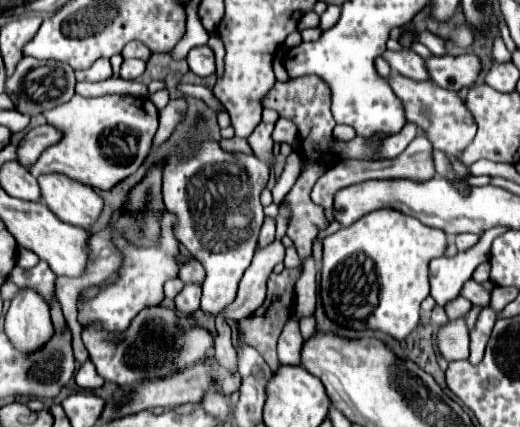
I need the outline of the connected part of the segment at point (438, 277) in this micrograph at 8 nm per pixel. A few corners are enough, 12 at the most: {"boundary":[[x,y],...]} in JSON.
{"boundary":[[486,230],[472,249],[430,261],[430,295],[440,307],[458,297],[504,231]]}

